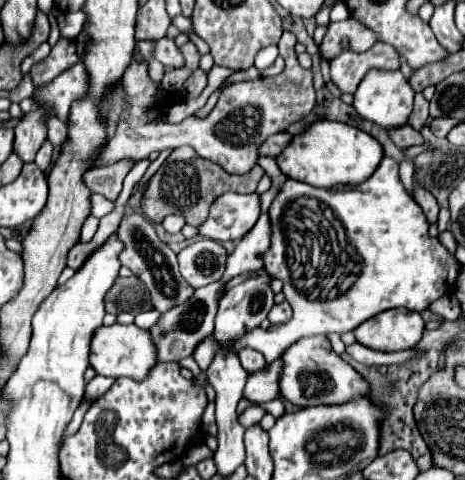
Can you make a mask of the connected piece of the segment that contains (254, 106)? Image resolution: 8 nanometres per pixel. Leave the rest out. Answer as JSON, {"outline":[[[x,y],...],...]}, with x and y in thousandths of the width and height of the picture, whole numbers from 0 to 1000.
{"outline":[[[611,65],[598,88],[600,115],[615,127],[615,144],[598,160],[568,160],[525,173],[503,173],[486,181],[465,215],[465,223],[443,244],[400,244],[391,256],[353,256],[344,231],[335,223],[357,208],[344,177],[335,177],[318,156],[314,127],[284,127],[267,148],[267,185],[280,210],[275,235],[267,235],[267,256],[232,302],[224,302],[194,335],[194,348],[228,348],[245,344],[262,331],[280,331],[288,340],[318,331],[327,315],[378,310],[404,302],[424,323],[473,340],[490,360],[533,360],[555,344],[563,298],[602,273],[615,273],[624,260],[662,244],[680,219],[680,190],[671,181],[671,148],[641,140],[637,127],[637,77],[624,65]]]}

